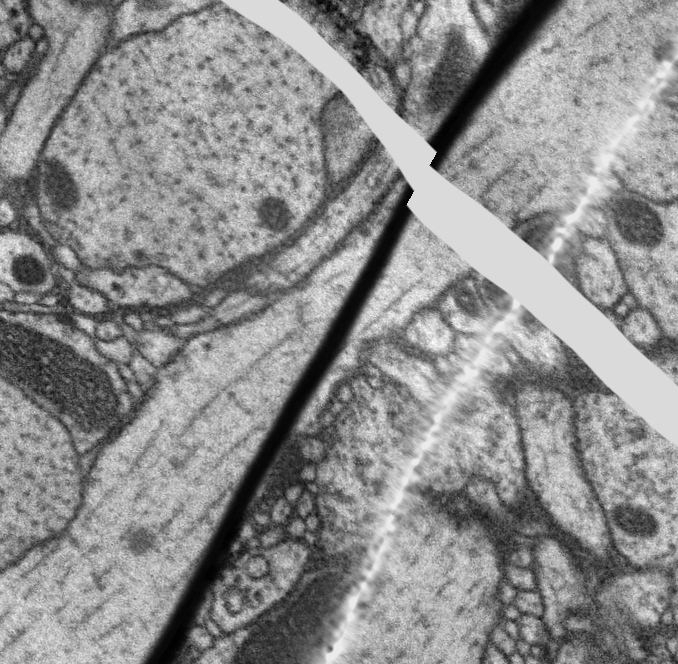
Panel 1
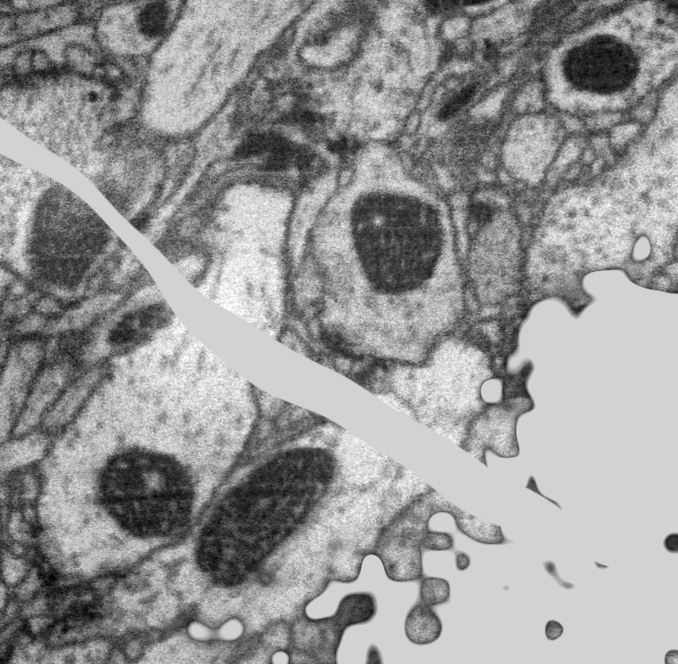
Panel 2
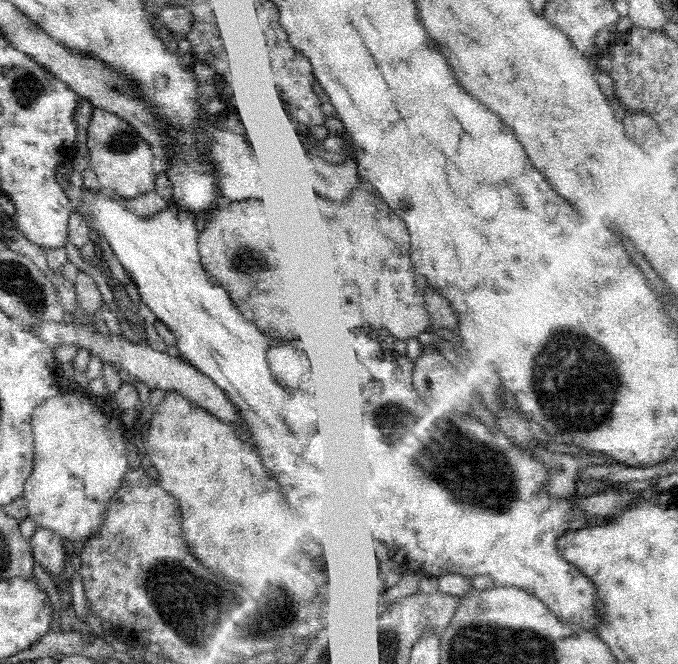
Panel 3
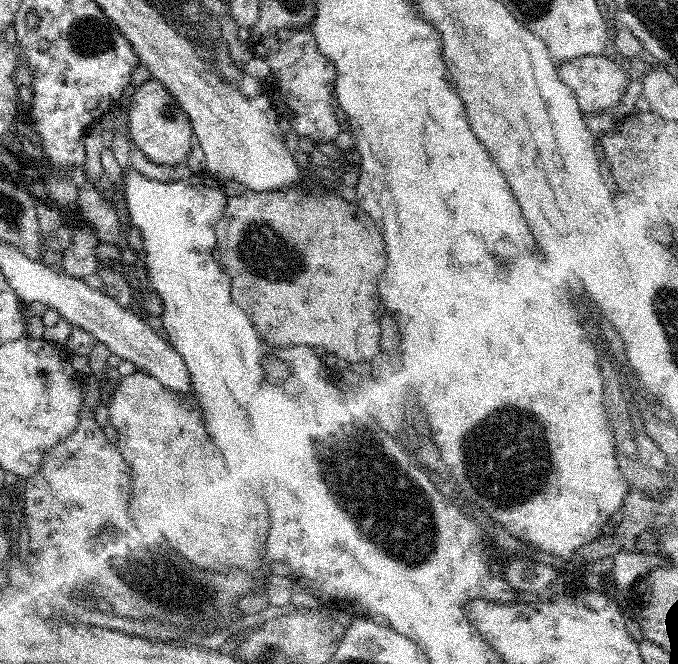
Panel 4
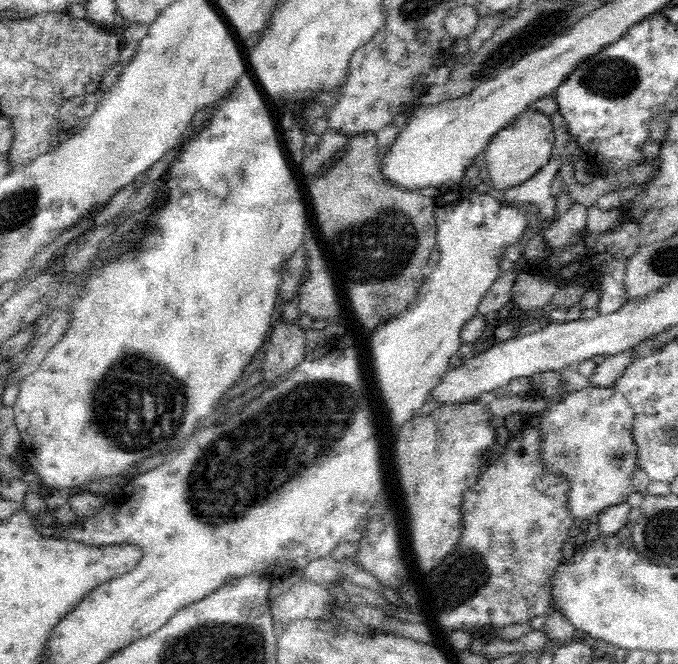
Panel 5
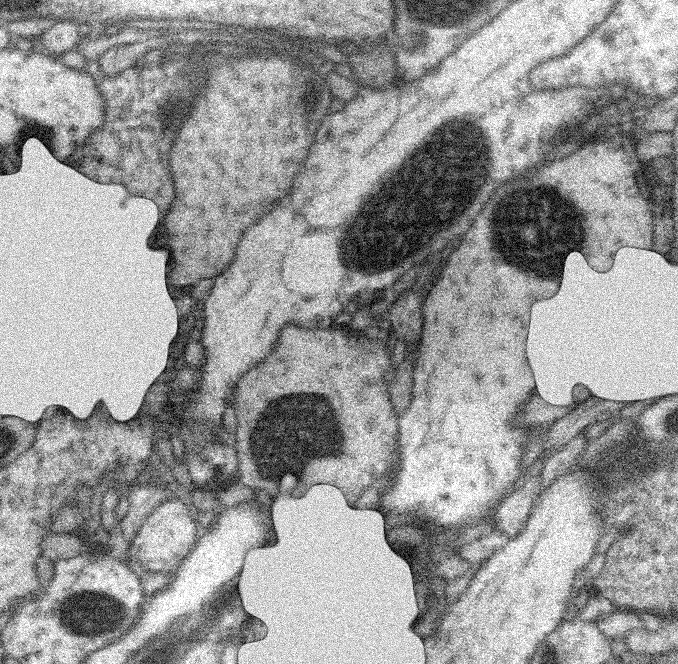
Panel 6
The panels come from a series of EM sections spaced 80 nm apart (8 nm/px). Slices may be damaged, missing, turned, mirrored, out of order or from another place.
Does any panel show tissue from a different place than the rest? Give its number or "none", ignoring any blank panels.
1

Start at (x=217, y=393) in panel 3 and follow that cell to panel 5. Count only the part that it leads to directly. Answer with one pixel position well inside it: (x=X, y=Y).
(x=562, y=344)

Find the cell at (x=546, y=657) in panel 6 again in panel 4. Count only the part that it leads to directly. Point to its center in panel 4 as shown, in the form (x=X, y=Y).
(x=598, y=84)

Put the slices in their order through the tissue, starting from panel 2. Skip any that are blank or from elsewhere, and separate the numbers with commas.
2, 6, 5, 4, 3

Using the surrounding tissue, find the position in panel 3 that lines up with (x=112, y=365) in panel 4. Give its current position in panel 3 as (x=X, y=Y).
(x=143, y=399)

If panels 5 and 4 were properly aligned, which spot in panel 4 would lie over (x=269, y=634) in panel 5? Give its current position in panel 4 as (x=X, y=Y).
(x=329, y=663)

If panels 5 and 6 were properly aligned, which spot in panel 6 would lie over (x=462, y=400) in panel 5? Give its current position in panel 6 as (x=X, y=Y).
(x=186, y=287)

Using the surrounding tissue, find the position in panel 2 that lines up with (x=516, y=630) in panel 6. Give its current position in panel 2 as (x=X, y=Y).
(x=181, y=55)

